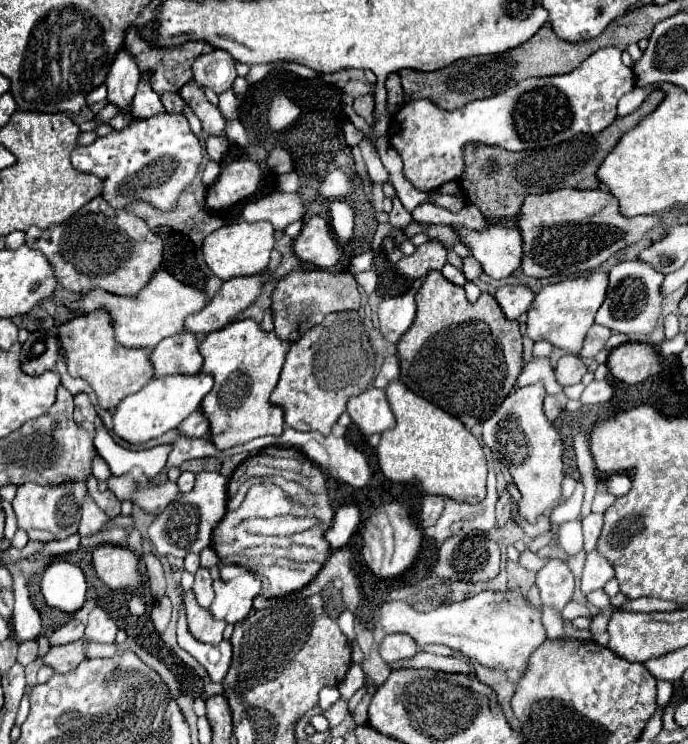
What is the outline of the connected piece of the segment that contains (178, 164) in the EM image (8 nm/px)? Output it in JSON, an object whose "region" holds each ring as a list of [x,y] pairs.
{"region":[[[158,113],[148,119],[134,119],[128,123],[126,129],[116,131],[112,129],[106,137],[98,137],[94,143],[86,147],[76,147],[70,155],[70,161],[76,171],[94,175],[102,181],[102,197],[114,207],[124,209],[132,201],[144,201],[160,211],[172,211],[178,205],[178,197],[190,183],[194,181],[196,173],[200,171],[202,163],[202,145],[198,137],[190,131],[190,125],[184,115],[174,113]]]}

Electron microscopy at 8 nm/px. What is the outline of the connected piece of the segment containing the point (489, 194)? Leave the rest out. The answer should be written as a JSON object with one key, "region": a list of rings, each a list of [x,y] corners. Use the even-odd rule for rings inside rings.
{"region":[[[656,89],[652,91],[644,103],[640,105],[642,115],[626,115],[618,117],[610,127],[606,127],[600,133],[594,135],[576,135],[570,141],[562,141],[560,145],[546,147],[546,149],[536,149],[536,151],[520,151],[512,153],[502,147],[490,147],[490,145],[478,145],[478,143],[468,143],[464,145],[464,173],[460,177],[460,187],[466,193],[468,203],[476,205],[486,217],[492,219],[502,219],[502,217],[512,217],[518,215],[524,199],[528,195],[542,195],[554,189],[598,189],[600,181],[596,171],[600,169],[600,163],[604,157],[618,145],[620,137],[630,131],[632,127],[638,125],[640,119],[644,119],[648,113],[652,113],[660,103],[664,101],[664,91]],[[494,159],[498,163],[498,171],[488,175],[486,163]]]}

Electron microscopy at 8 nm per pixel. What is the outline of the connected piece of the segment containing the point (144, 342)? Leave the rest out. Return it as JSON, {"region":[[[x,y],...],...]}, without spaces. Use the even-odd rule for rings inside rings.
{"region":[[[160,269],[154,273],[152,281],[134,297],[120,297],[112,293],[104,293],[102,289],[94,289],[94,293],[80,295],[76,299],[68,299],[66,305],[76,313],[96,311],[100,307],[108,309],[114,319],[116,341],[124,347],[150,347],[154,349],[164,337],[176,335],[184,331],[184,321],[188,315],[198,313],[206,305],[208,297],[204,289],[196,289],[192,285],[184,285],[176,281],[168,271]]]}

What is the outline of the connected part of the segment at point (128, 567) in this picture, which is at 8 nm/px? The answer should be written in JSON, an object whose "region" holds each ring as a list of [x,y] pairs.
{"region":[[[100,545],[94,549],[92,565],[100,581],[106,577],[106,585],[110,589],[133,589],[133,584],[138,584],[138,559],[130,549],[118,545]]]}

